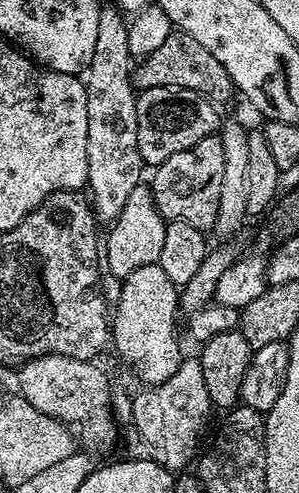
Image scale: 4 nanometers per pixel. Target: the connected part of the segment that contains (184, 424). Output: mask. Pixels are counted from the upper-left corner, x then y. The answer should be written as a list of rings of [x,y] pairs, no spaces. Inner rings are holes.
[[[185,358],[176,373],[162,384],[145,386],[132,403],[132,419],[137,436],[146,447],[149,460],[179,473],[197,456],[202,437],[214,413],[211,396],[204,384],[201,360]]]

